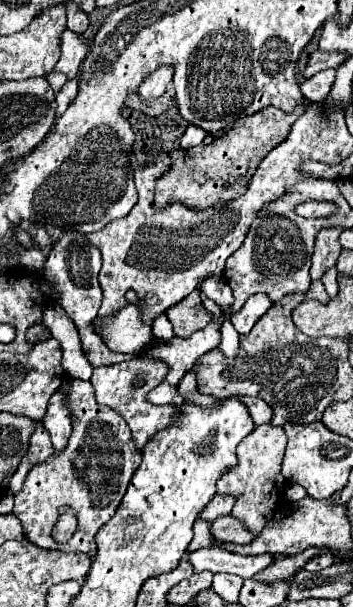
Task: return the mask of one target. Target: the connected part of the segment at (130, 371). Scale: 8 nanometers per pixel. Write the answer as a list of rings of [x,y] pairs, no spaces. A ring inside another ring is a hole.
[[[134,358],[130,362],[122,362],[122,364],[116,364],[116,366],[104,366],[104,368],[94,368],[94,374],[92,374],[92,386],[96,388],[96,400],[98,402],[104,402],[108,408],[116,410],[118,414],[122,414],[122,418],[126,420],[126,424],[130,426],[130,432],[132,432],[132,440],[136,442],[138,450],[142,446],[146,446],[146,442],[162,428],[166,428],[170,422],[174,422],[174,414],[176,414],[176,406],[154,406],[148,402],[146,394],[156,388],[162,378],[166,376],[166,370],[168,366],[158,362],[158,360],[152,360],[152,358]],[[136,376],[142,376],[144,378],[144,384],[134,388],[134,378]]]

